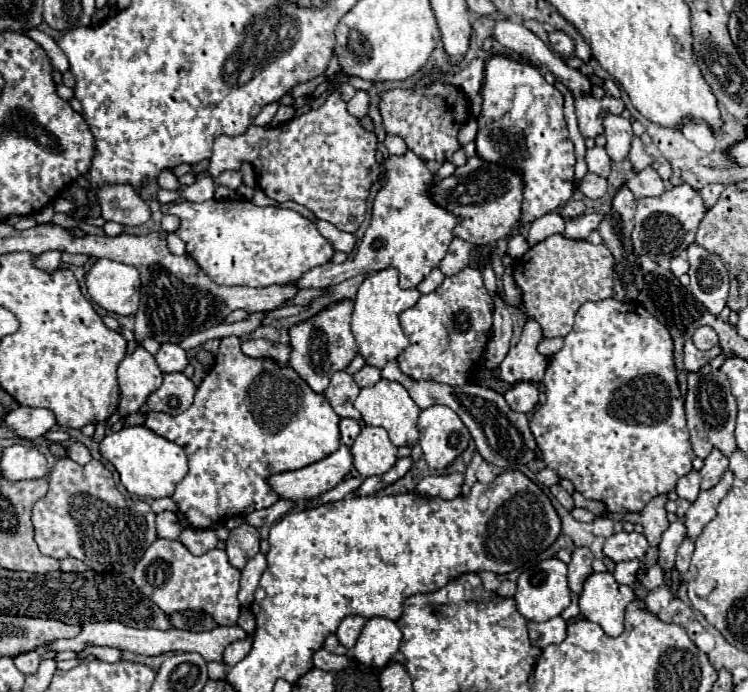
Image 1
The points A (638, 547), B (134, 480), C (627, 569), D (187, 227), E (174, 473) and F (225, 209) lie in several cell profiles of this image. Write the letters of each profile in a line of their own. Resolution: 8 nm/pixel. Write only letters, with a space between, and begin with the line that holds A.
A
B E
C
D F

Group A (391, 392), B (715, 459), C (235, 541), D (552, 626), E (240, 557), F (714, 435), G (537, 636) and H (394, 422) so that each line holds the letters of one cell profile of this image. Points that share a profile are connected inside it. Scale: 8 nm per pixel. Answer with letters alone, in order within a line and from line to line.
A H
B
C E
D G
F

